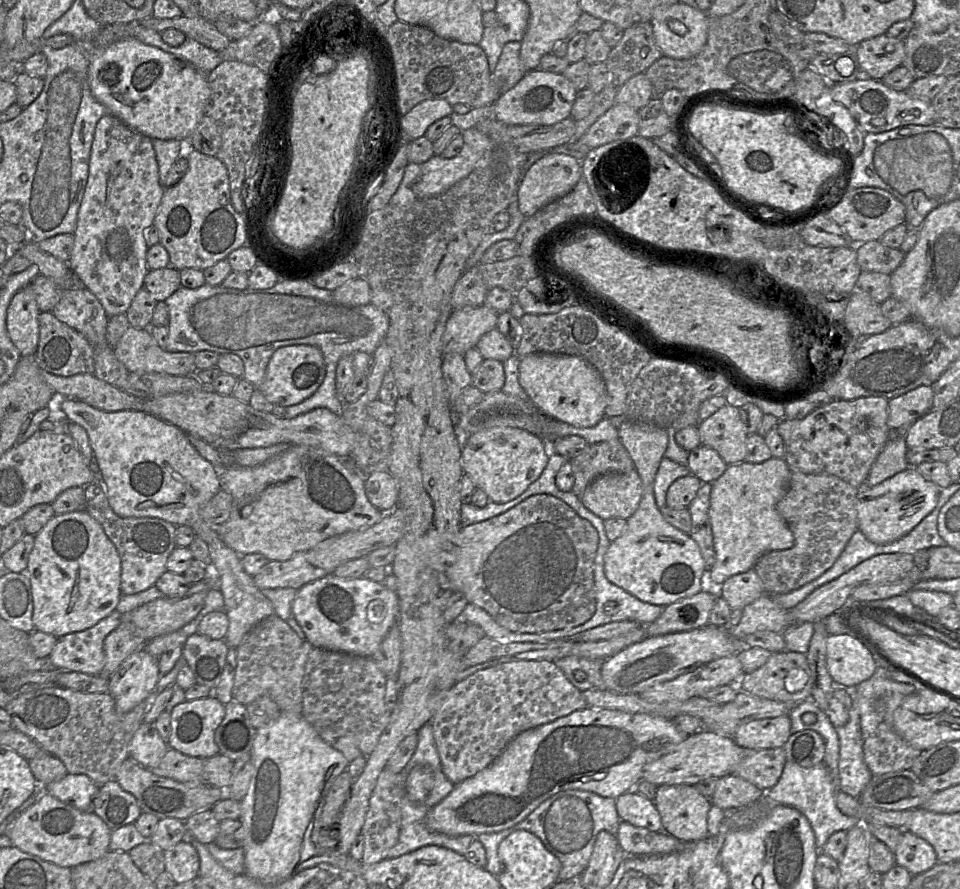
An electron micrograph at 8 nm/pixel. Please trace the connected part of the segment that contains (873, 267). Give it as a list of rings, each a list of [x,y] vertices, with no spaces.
[[[879,240],[856,244],[857,262],[861,271],[891,274],[903,261],[905,253],[900,248],[890,248]]]

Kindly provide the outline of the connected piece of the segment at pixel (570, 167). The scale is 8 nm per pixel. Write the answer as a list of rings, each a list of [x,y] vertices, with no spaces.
[[[547,153],[529,167],[517,188],[520,212],[525,218],[530,217],[547,204],[568,194],[581,177],[582,167],[580,161],[563,153]]]

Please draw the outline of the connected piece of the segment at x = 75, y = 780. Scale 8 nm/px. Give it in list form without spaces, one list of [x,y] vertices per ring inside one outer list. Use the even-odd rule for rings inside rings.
[[[68,773],[58,781],[41,785],[44,792],[81,811],[91,811],[99,786],[84,774]]]

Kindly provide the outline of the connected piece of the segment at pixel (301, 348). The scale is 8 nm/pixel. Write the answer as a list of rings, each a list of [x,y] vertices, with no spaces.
[[[299,344],[278,348],[271,356],[264,379],[257,387],[274,405],[292,406],[311,396],[325,377],[325,362],[317,346]]]

